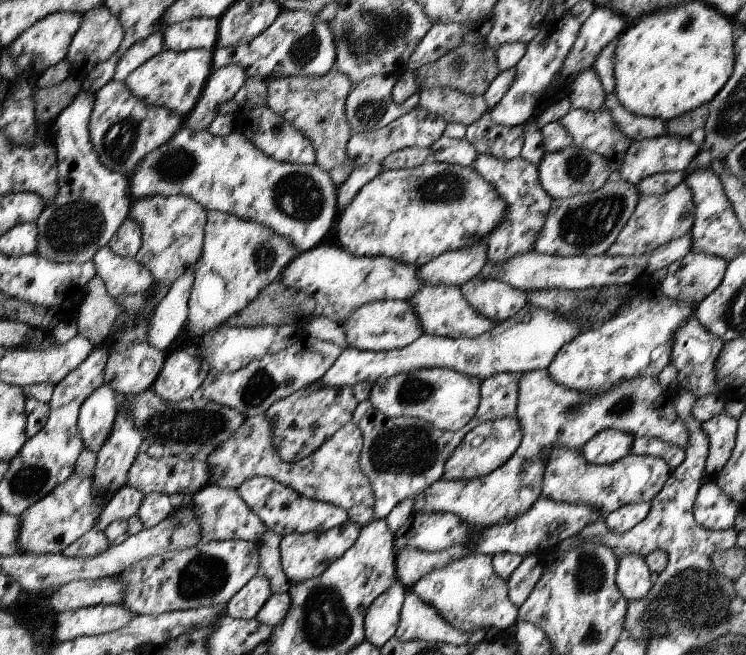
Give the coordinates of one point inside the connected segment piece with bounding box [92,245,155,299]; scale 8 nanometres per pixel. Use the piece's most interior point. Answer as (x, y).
(122, 276)

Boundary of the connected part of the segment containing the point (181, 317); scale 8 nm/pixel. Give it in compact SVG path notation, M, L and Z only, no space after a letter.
M196 268L194 271L189 270L172 283L170 290L154 310L147 342L160 352L168 353L170 344L186 328L195 270Z

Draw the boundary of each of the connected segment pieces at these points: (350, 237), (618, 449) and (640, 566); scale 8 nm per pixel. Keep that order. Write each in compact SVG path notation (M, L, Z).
M430 159L413 169L382 171L365 184L354 200L342 212L338 212L336 244L353 255L390 257L418 268L446 251L459 251L476 242L487 242L489 234L503 224L507 213L506 201L473 166L463 167Z
M608 429L595 434L580 452L589 463L607 465L618 462L631 453L632 443L636 437L628 432Z
M637 554L623 556L618 561L615 581L620 592L628 602L642 600L654 583L646 561Z

